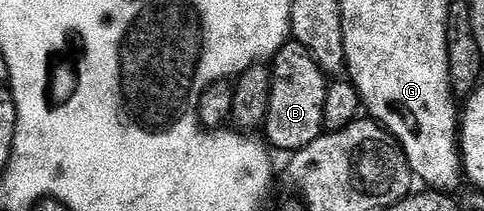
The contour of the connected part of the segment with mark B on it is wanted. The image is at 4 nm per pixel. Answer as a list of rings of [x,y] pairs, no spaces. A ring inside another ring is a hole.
[[[297,42],[289,43],[273,61],[273,84],[271,86],[271,106],[268,121],[270,136],[268,140],[275,149],[293,154],[301,148],[307,148],[312,142],[316,142],[318,136],[323,135],[326,128],[326,89],[328,87],[327,73],[310,56],[310,53]]]

